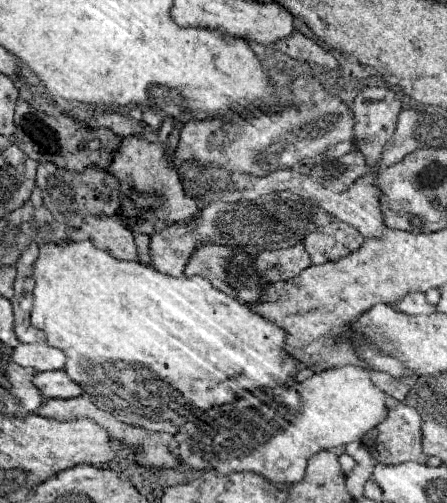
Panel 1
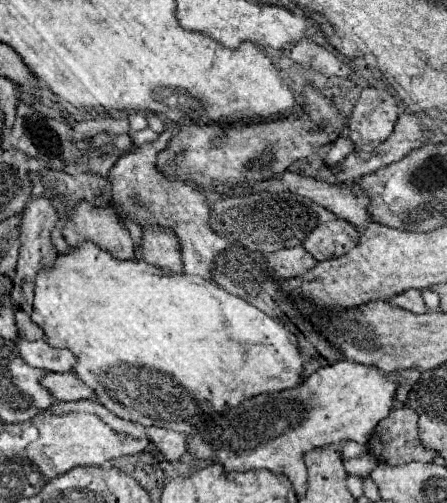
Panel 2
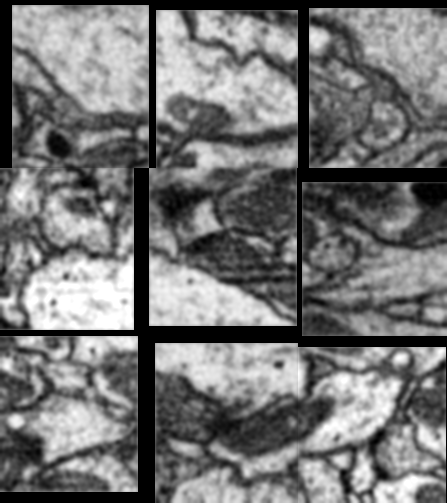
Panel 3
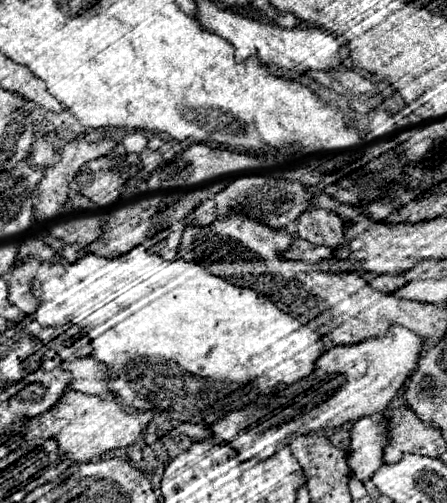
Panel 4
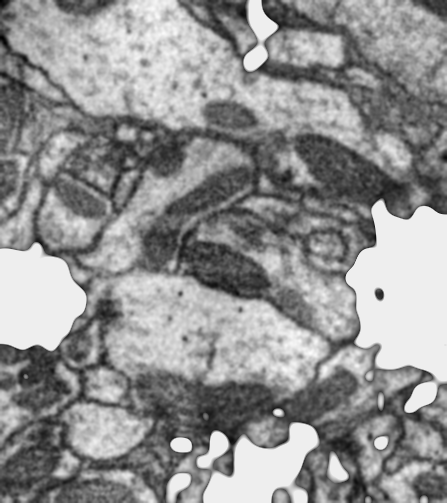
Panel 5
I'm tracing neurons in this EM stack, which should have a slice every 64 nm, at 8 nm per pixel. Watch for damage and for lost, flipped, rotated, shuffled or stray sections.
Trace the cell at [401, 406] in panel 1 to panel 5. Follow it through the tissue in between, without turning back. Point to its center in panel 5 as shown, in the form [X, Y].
[420, 441]

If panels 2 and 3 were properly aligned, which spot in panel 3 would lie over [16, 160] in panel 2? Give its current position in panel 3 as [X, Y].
[28, 164]

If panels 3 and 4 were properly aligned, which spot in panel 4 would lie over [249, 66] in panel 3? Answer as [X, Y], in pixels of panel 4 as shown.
[246, 65]

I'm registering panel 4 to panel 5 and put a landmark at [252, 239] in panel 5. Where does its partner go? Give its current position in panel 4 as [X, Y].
[246, 225]

